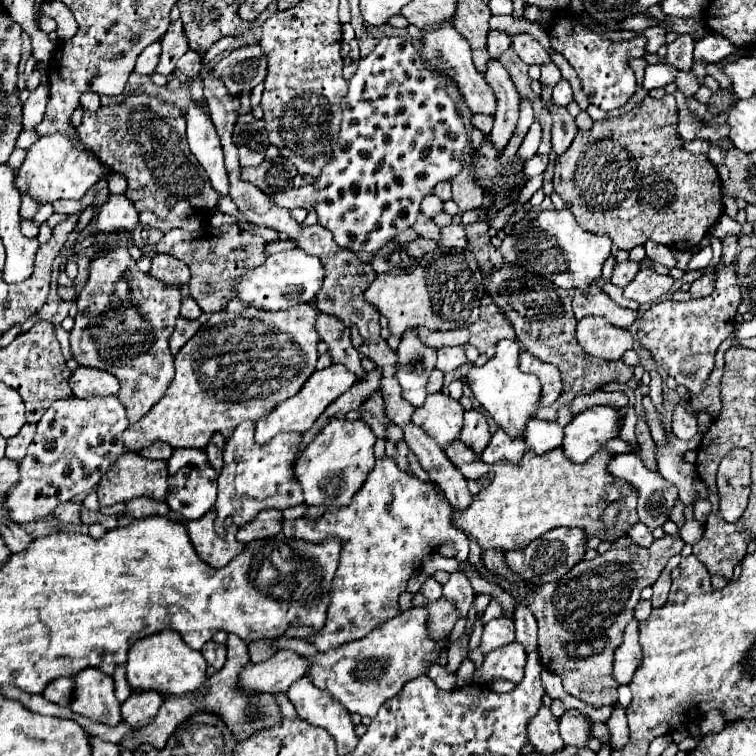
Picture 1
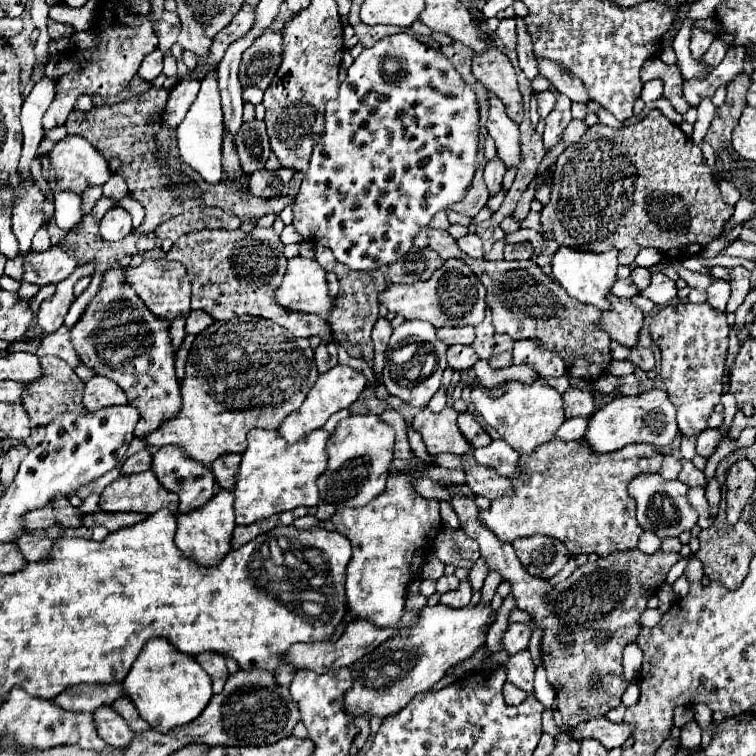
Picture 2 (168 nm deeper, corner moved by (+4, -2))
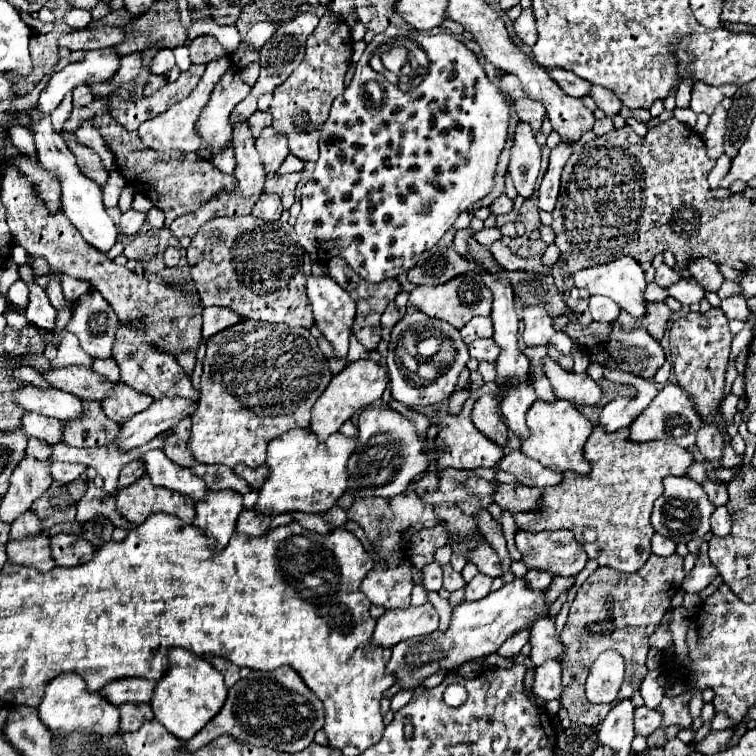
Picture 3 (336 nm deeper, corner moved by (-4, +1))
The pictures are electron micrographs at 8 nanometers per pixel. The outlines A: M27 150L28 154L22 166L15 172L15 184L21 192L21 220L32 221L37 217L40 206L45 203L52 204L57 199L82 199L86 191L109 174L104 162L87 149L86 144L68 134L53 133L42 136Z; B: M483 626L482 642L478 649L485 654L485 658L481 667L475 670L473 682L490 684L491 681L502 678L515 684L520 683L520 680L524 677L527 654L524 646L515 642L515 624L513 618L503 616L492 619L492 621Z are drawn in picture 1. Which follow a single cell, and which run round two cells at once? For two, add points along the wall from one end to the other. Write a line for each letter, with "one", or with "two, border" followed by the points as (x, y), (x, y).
A: two, border (21, 192), (25, 189), (41, 204)
B: two, border (514, 642), (512, 641), (500, 648), (490, 650), (485, 654)

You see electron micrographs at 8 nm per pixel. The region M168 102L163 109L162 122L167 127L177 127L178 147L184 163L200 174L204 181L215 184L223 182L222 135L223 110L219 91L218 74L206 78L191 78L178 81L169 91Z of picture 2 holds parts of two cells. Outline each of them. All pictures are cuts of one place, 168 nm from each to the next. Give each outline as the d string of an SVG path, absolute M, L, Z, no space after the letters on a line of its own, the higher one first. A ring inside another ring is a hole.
M213 72L201 79L201 86L189 111L180 125L177 126L178 147L184 163L192 167L193 171L200 174L204 181L215 184L223 182L222 170L222 135L223 135L223 110L221 94L219 91L218 74Z
M191 78L178 81L170 90L168 102L163 109L162 122L167 127L177 127L189 111L201 86L201 79Z

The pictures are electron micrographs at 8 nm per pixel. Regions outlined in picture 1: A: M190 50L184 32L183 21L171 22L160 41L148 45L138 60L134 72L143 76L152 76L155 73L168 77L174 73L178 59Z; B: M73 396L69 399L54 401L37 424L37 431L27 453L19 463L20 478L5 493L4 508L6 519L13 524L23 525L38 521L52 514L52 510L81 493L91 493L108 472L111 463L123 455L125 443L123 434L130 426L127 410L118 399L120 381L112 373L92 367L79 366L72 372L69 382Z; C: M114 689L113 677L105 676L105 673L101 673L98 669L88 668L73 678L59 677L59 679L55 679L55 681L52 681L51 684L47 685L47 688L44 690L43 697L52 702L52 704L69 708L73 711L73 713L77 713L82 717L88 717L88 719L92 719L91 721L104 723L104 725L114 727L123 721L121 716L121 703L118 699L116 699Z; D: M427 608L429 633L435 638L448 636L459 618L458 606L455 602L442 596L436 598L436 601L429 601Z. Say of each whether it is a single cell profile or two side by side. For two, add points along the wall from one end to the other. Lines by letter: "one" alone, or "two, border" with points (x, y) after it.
A: two, border (159, 41), (160, 55), (155, 71)
B: two, border (73, 396), (80, 398), (93, 395), (117, 396)
C: two, border (73, 678), (74, 693), (68, 705), (69, 707)
D: one

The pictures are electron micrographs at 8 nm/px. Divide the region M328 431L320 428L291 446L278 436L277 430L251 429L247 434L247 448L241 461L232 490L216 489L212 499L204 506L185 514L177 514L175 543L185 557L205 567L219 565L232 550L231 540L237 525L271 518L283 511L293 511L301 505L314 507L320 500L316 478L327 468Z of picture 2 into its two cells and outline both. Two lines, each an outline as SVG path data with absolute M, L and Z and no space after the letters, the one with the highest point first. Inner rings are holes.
M323 428L316 429L289 446L278 436L277 430L251 429L231 490L235 495L237 525L251 526L283 511L293 511L301 505L308 508L316 506L320 500L316 478L327 468L325 448L330 434Z
M216 489L212 499L209 499L204 506L185 514L177 514L175 543L178 549L196 564L205 567L219 565L225 555L232 550L232 534L237 527L235 516L235 495L231 493L231 490Z

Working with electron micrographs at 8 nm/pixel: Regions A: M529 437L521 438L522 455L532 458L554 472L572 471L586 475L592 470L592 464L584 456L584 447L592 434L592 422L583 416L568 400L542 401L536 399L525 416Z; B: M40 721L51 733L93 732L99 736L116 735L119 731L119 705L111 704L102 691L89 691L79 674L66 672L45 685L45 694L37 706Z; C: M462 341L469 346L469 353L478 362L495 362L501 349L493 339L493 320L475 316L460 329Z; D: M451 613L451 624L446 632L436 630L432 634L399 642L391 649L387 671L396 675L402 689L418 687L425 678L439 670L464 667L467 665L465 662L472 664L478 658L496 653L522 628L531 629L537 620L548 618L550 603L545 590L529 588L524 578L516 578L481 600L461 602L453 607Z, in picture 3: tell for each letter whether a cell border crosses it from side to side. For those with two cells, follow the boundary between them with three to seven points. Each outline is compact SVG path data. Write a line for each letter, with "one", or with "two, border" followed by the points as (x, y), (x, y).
A: one
B: one
C: two, border (492, 338), (476, 338), (468, 345)
D: one

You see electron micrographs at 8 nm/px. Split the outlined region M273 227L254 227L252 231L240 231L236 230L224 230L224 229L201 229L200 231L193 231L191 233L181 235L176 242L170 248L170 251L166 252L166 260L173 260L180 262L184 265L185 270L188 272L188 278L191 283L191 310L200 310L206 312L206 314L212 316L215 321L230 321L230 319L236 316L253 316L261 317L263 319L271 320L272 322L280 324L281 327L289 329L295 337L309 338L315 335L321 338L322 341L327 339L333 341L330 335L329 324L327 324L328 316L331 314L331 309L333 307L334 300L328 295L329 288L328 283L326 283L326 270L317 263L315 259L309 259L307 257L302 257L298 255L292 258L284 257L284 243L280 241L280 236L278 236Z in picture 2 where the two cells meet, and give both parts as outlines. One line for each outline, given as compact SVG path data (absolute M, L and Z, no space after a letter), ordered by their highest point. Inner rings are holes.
M254 227L252 231L201 229L181 235L166 252L166 260L184 265L191 283L191 310L200 310L215 321L230 321L236 316L253 316L271 320L289 329L295 337L315 335L333 341L329 324L318 314L285 309L277 303L273 290L281 283L287 258L284 243L273 227Z
M298 255L287 259L281 283L272 292L285 309L318 314L327 321L334 303L328 289L326 270L320 263Z

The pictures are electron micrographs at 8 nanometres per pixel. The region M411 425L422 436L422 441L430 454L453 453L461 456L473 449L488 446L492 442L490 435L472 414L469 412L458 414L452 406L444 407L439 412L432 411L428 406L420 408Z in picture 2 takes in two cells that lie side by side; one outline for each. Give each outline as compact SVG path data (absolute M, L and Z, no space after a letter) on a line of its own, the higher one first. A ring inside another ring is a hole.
M428 406L420 408L412 421L412 427L422 436L428 453L453 453L461 456L473 450L457 425L458 413L447 406L442 411L432 411Z
M469 412L458 414L457 425L473 449L488 446L492 442L487 431Z

